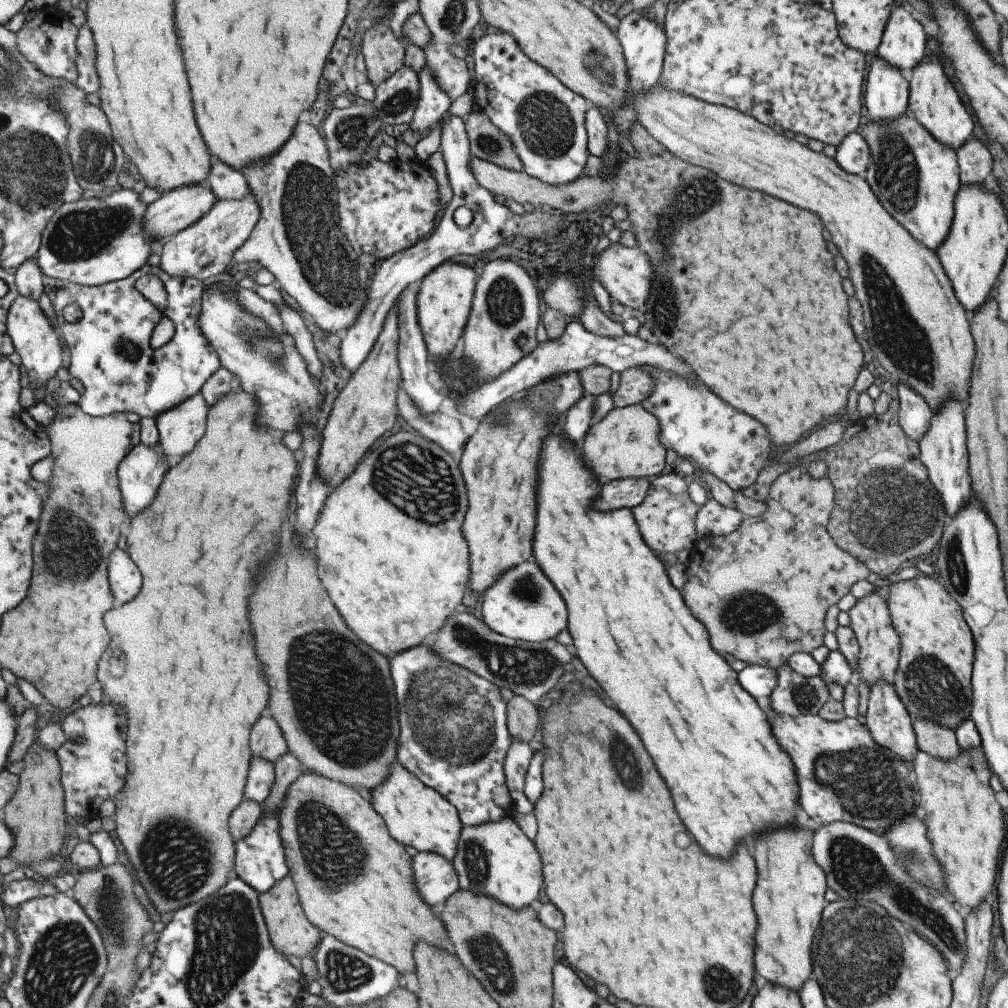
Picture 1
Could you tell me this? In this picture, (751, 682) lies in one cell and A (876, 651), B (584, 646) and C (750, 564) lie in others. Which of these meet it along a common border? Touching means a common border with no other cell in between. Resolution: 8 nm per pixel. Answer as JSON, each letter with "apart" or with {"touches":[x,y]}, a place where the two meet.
{"A":"apart","B":{"touches":[748,692]},"C":{"touches":[763,665]}}

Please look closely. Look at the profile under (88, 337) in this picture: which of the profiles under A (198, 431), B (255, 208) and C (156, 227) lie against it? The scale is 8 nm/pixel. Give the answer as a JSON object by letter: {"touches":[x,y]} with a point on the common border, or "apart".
{"A":{"touches":[179,403]},"B":{"touches":[178,275]},"C":"apart"}

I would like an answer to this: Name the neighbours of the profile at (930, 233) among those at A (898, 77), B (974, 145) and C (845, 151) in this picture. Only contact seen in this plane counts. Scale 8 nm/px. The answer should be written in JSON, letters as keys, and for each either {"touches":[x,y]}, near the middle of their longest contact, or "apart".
{"A":{"touches":[887,121]},"B":{"touches":[957,166]},"C":{"touches":[868,153]}}

